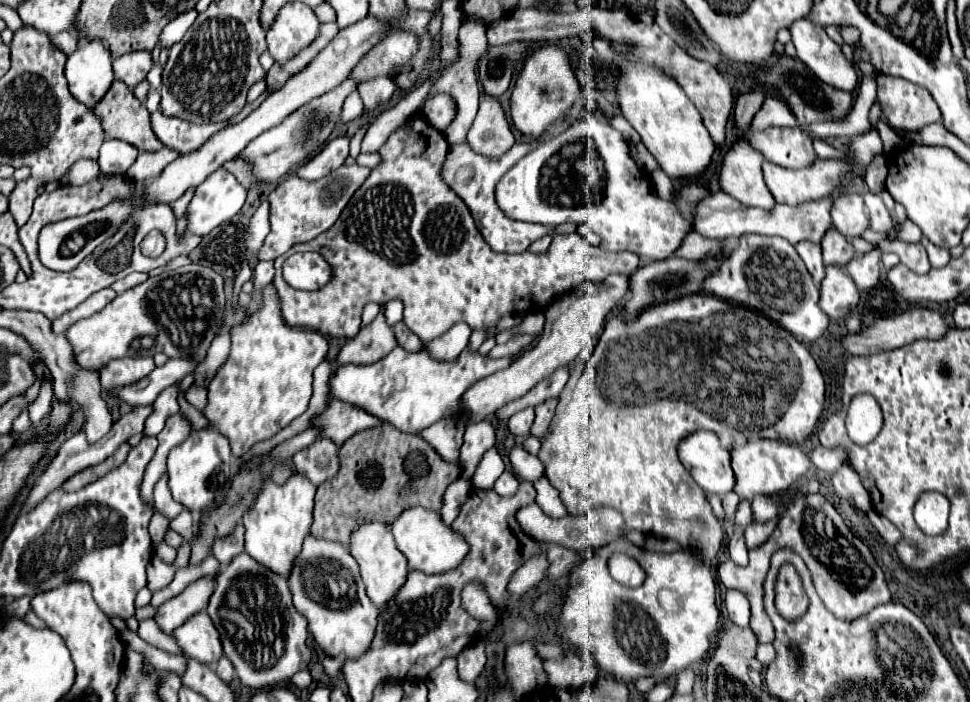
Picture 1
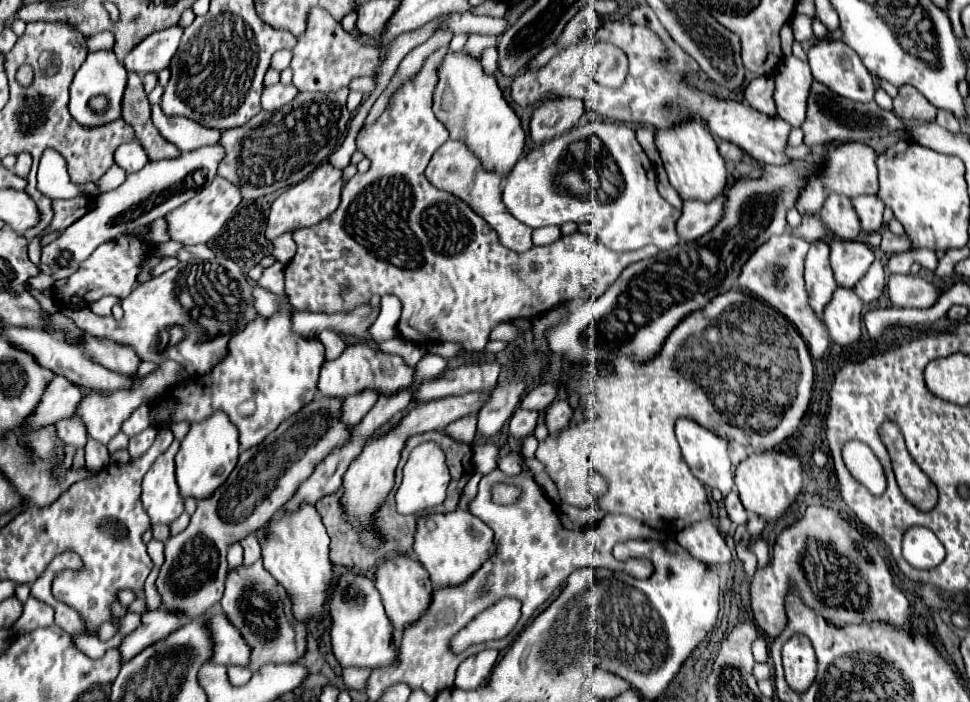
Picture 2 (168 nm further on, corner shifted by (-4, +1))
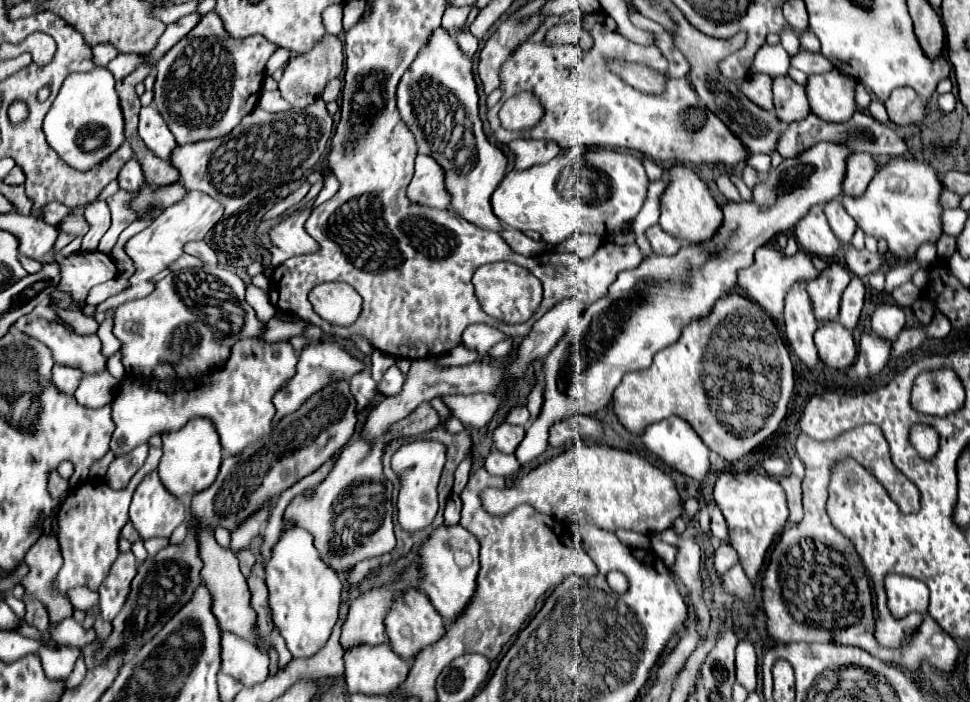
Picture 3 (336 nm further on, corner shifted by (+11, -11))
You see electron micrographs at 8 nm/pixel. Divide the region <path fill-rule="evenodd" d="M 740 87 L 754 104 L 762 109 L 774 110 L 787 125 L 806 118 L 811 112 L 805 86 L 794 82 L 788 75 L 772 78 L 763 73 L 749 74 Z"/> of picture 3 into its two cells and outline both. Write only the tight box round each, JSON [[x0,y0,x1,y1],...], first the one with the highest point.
[[740,73,773,111],[773,75,811,125]]

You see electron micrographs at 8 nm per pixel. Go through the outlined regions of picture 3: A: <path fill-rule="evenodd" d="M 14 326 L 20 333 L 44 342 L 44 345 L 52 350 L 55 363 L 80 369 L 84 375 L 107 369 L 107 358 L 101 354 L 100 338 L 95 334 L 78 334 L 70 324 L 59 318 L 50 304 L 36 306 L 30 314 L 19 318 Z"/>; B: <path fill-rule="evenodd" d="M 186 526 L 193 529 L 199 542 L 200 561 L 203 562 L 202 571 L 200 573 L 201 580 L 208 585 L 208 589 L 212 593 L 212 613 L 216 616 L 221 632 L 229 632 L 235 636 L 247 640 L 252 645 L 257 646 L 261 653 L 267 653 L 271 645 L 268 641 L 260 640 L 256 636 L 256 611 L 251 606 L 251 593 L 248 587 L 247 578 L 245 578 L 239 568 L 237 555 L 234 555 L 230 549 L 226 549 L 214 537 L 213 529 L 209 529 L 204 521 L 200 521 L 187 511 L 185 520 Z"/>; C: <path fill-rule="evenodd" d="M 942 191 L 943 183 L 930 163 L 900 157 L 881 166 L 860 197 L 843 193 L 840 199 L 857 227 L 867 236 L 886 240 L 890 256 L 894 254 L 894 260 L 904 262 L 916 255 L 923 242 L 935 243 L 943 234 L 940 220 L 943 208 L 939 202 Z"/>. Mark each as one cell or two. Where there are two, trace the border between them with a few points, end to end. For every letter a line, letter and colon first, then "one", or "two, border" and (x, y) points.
A: one
B: one
C: one

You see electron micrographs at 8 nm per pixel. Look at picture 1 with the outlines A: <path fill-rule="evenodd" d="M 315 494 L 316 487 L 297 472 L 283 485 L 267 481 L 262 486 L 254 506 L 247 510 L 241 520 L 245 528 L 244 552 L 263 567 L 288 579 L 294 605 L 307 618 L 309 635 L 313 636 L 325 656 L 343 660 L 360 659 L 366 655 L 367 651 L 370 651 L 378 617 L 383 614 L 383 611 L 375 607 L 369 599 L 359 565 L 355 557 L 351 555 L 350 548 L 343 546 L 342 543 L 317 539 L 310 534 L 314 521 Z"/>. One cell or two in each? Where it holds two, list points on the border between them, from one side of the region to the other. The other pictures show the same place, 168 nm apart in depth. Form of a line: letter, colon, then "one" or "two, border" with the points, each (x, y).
A: two, border (309, 533), (302, 542), (302, 547), (288, 574), (288, 578)

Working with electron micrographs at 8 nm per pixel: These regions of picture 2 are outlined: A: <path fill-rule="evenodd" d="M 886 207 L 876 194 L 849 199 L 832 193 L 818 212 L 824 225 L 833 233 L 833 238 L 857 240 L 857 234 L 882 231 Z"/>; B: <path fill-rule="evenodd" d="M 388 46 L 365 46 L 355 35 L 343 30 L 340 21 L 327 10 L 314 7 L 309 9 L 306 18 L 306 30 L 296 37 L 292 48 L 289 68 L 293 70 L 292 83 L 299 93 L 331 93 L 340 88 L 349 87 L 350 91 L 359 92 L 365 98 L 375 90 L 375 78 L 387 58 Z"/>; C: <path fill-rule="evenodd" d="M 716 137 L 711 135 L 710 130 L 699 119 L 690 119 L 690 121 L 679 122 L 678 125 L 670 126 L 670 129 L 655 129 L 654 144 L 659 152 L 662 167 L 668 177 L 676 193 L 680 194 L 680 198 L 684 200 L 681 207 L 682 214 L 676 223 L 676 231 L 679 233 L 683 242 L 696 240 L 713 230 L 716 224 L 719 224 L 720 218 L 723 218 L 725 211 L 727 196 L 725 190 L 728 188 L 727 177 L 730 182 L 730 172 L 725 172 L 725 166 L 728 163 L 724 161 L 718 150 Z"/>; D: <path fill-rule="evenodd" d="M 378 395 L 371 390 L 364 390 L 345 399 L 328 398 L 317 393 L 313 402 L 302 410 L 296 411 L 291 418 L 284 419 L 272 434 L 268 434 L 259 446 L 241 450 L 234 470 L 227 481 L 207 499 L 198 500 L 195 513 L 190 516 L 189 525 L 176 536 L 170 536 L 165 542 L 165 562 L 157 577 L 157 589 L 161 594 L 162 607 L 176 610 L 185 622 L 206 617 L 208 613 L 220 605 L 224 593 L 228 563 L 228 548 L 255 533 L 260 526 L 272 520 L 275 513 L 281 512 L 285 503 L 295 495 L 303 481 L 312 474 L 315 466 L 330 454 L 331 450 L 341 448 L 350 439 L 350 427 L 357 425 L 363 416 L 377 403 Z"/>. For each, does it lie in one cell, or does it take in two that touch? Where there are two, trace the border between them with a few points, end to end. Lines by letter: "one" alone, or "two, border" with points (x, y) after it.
A: two, border (852, 199), (851, 205), (855, 210), (863, 233)
B: two, border (374, 78), (369, 75), (355, 77), (348, 86)
C: two, border (724, 194), (719, 194), (708, 201), (695, 199), (684, 201)
D: two, border (342, 399), (340, 419), (349, 427)

